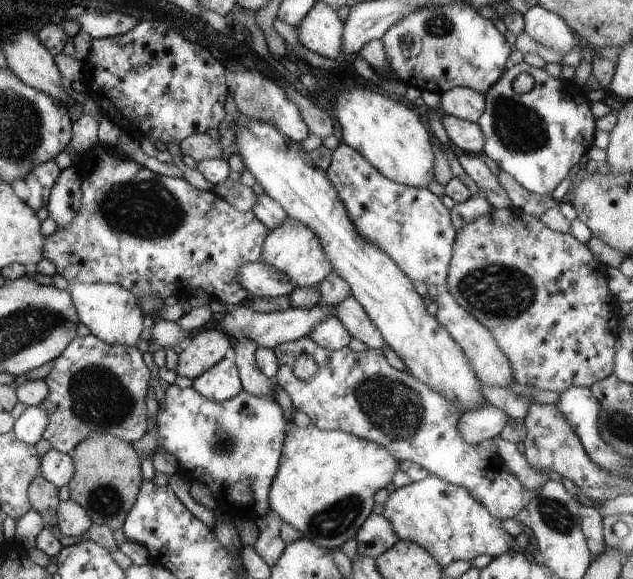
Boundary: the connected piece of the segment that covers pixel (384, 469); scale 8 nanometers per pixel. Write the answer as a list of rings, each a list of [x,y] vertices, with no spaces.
[[[274,387],[275,396],[287,419],[287,438],[284,442],[281,455],[280,468],[275,481],[272,483],[269,497],[272,512],[293,529],[299,531],[303,539],[315,543],[317,547],[327,550],[340,549],[349,539],[356,538],[357,531],[376,512],[374,495],[379,489],[386,489],[387,485],[396,478],[400,471],[400,461],[385,447],[373,443],[359,436],[351,435],[345,431],[320,430],[310,425],[305,429],[299,428],[292,418],[293,402],[288,393],[279,387]]]

